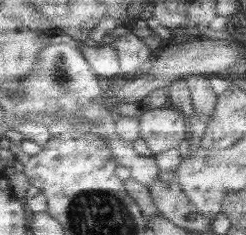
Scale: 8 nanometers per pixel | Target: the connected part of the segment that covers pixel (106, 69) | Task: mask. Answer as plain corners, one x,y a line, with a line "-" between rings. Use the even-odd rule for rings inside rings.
76,43
84,55
88,57
88,63
92,63
94,73
100,79
112,79
118,81
122,67
120,67
120,53
114,45
92,45
92,43

